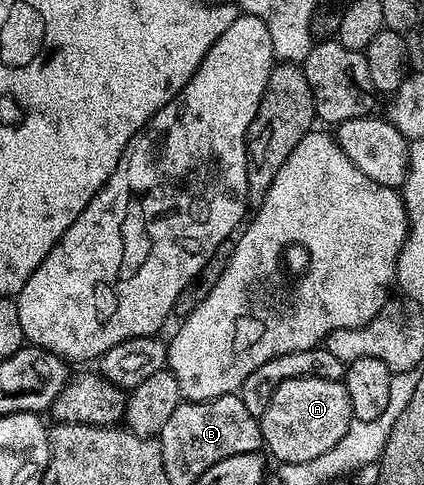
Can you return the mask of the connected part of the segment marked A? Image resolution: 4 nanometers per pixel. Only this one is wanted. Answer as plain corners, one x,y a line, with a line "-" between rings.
296,377
284,381
272,393
272,401
268,401
268,409
260,417
262,425
262,441
265,450
270,450
269,458
278,459
279,464
312,461
312,457
320,457
320,453
328,453
344,433
348,433
350,424
355,420
352,413
352,401
348,401
348,389
342,381
324,381
316,377

